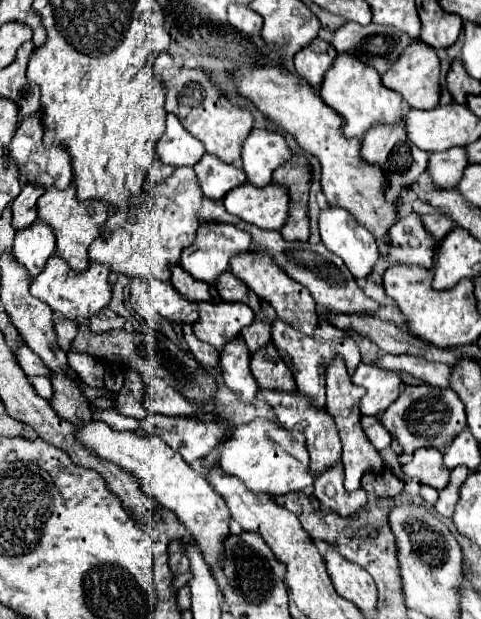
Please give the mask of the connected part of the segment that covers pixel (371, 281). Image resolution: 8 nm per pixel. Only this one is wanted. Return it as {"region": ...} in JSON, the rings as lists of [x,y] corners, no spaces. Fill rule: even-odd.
{"region":[[[375,270],[365,278],[365,286],[363,286],[363,292],[365,296],[369,296],[371,300],[375,300],[377,304],[393,304],[385,290],[383,290],[383,284],[381,284],[381,274],[377,274]]]}

